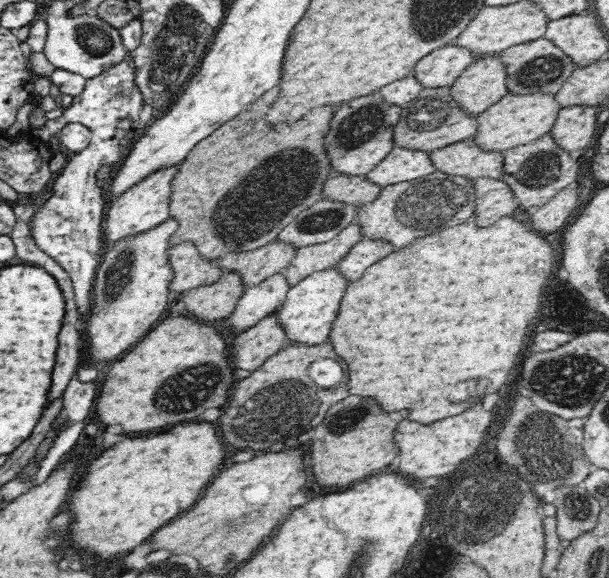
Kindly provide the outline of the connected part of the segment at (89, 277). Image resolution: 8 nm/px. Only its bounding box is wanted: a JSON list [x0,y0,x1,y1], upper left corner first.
[27,62,143,322]

